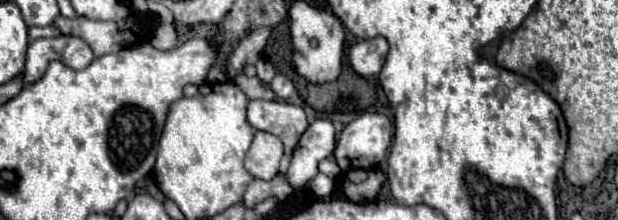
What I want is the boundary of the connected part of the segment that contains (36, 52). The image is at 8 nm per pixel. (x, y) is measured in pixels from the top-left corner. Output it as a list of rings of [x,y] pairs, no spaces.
[[[57,35],[49,39],[35,39],[27,51],[25,83],[37,81],[51,61],[61,61],[71,69],[85,69],[93,59],[91,47],[75,35]]]

